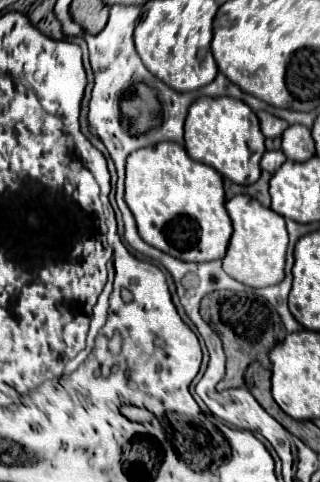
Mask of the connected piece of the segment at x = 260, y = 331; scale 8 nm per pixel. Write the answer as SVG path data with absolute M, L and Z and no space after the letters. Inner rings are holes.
M230 290L212 292L210 296L202 300L200 314L212 324L226 352L226 376L218 384L218 390L242 386L244 370L252 360L260 362L268 370L272 368L268 352L270 348L274 348L286 338L286 330L282 328L282 322L278 320L278 312L274 312L274 308L266 304L266 300L254 294L246 294L246 292L230 292Z

